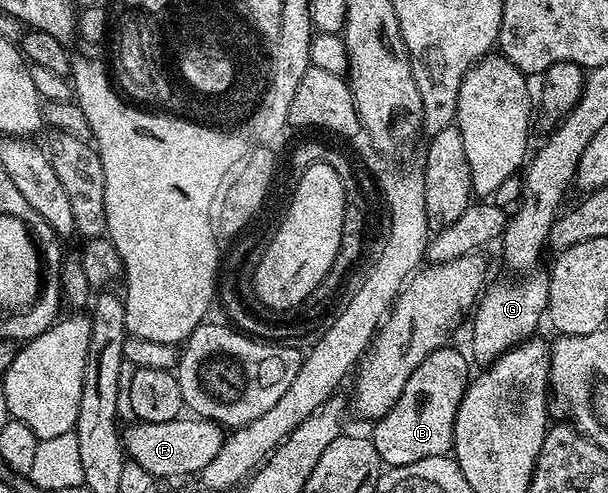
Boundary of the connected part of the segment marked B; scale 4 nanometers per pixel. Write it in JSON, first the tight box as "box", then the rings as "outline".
{"box":[372,345,472,468],"outline":[[[453,345],[437,347],[432,354],[424,357],[424,361],[420,361],[420,365],[416,365],[416,373],[408,377],[408,385],[404,385],[404,393],[400,393],[396,405],[392,405],[392,409],[388,409],[388,413],[373,424],[372,438],[376,452],[387,468],[412,465],[413,462],[423,461],[424,458],[451,454],[456,413],[460,409],[460,401],[464,397],[466,386],[472,378],[471,360],[463,355]]]}

